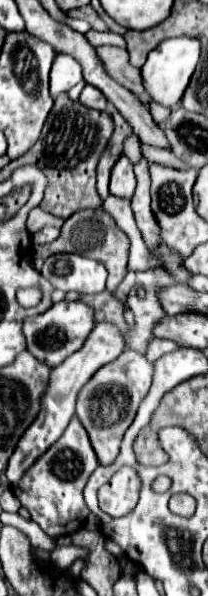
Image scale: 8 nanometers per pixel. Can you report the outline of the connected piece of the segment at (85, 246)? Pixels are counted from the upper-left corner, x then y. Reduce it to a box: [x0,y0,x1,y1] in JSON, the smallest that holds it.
[34,206,130,292]

